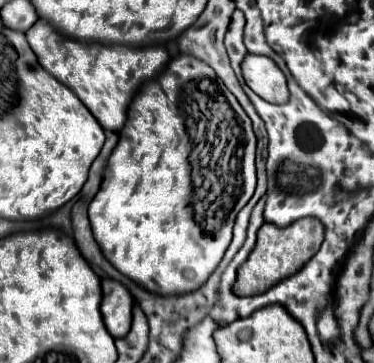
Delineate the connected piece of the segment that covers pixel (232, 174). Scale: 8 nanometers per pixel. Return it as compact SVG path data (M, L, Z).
M181 53L169 61L169 67L165 67L165 71L157 79L153 79L153 83L145 83L145 87L141 87L141 91L137 93L137 99L133 99L133 103L129 103L127 121L125 121L125 127L119 131L119 141L107 161L101 189L89 205L89 219L91 219L95 241L101 245L103 255L123 275L127 275L129 279L137 281L141 287L145 287L153 293L181 295L181 293L189 293L189 291L201 287L201 283L205 283L205 279L215 271L215 267L223 259L225 249L231 243L233 221L235 221L237 213L253 197L253 191L255 191L255 133L251 129L251 119L241 109L235 95L221 83L221 79L217 79L217 73L207 63L203 63L201 59L197 59L193 55Z

